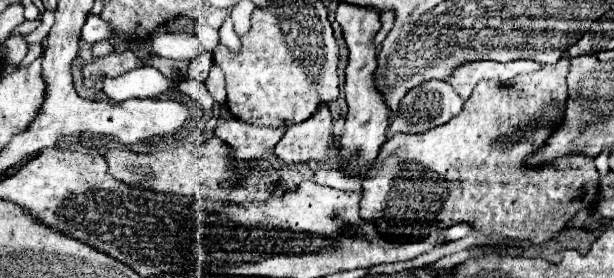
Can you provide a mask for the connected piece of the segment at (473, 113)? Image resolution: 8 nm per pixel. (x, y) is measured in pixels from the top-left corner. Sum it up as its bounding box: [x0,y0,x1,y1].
[362,58,598,244]

